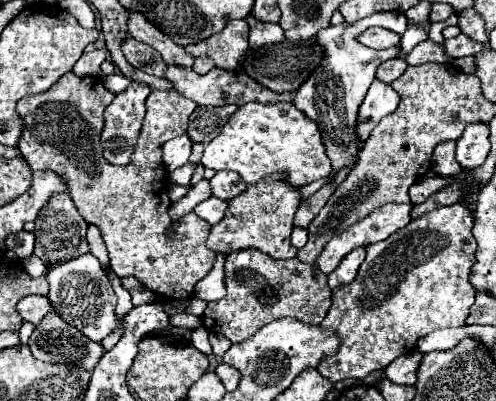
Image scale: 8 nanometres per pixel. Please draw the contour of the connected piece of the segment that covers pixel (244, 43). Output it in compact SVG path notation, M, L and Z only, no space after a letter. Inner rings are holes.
M230 20L222 32L210 36L198 44L186 46L192 56L208 56L214 60L218 68L238 70L240 58L248 50L248 22L246 20Z

